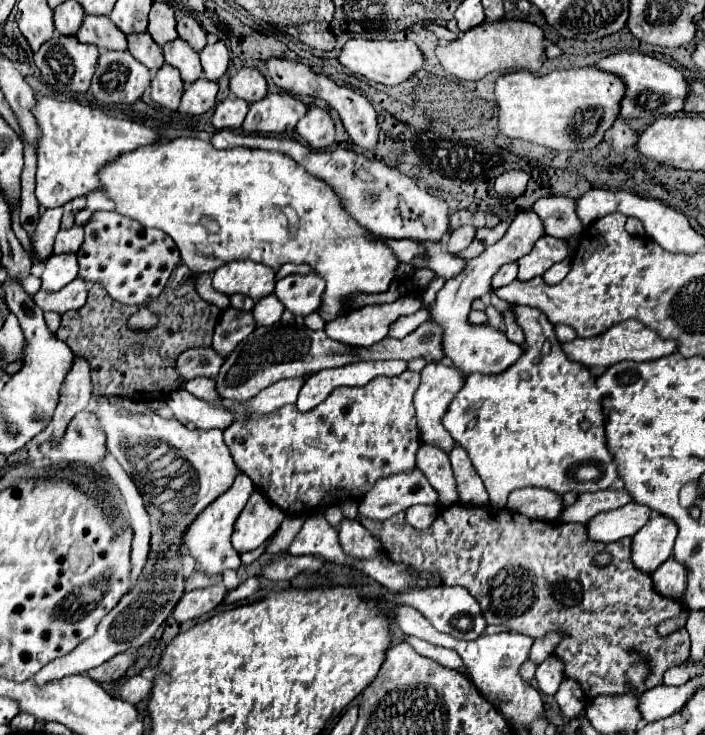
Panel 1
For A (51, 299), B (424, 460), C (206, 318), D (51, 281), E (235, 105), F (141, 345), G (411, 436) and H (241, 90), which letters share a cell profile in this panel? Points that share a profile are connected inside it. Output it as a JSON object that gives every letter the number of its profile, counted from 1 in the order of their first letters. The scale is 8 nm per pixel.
{"A":1,"B":2,"C":3,"D":4,"E":5,"F":3,"G":6,"H":7}

